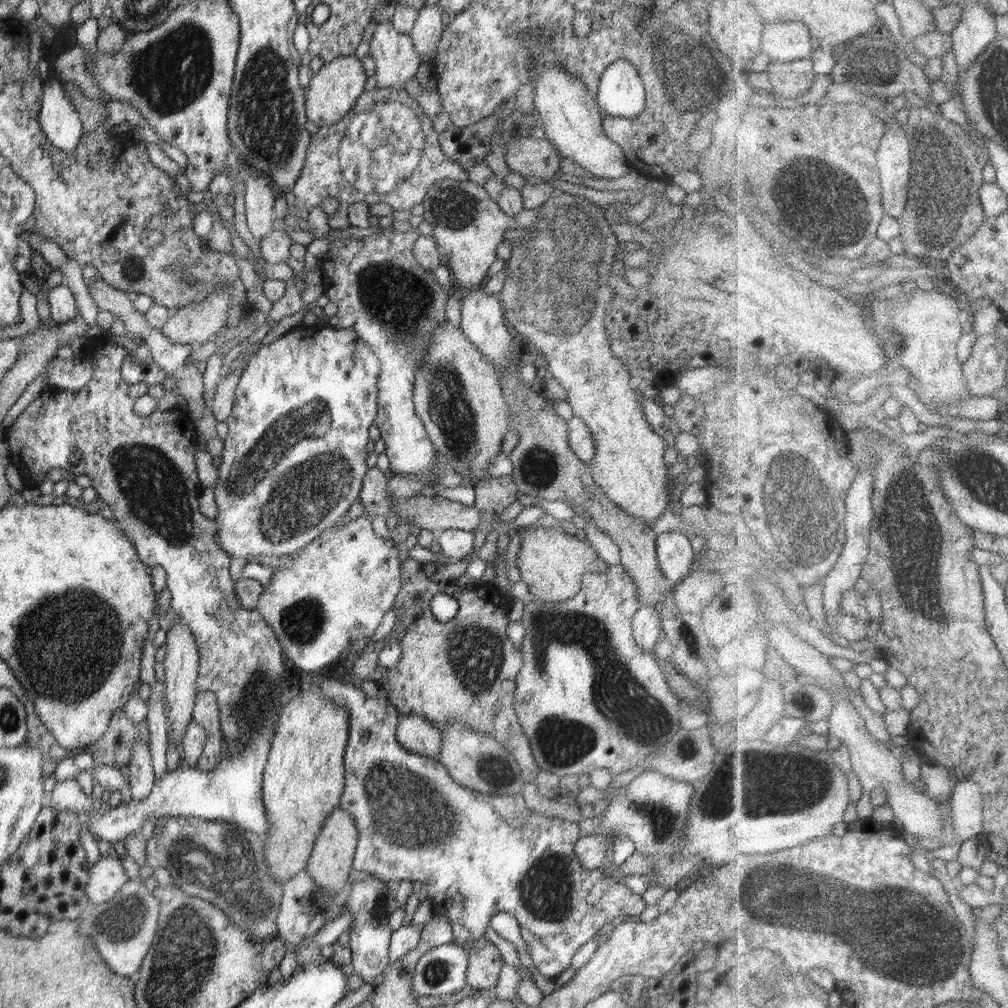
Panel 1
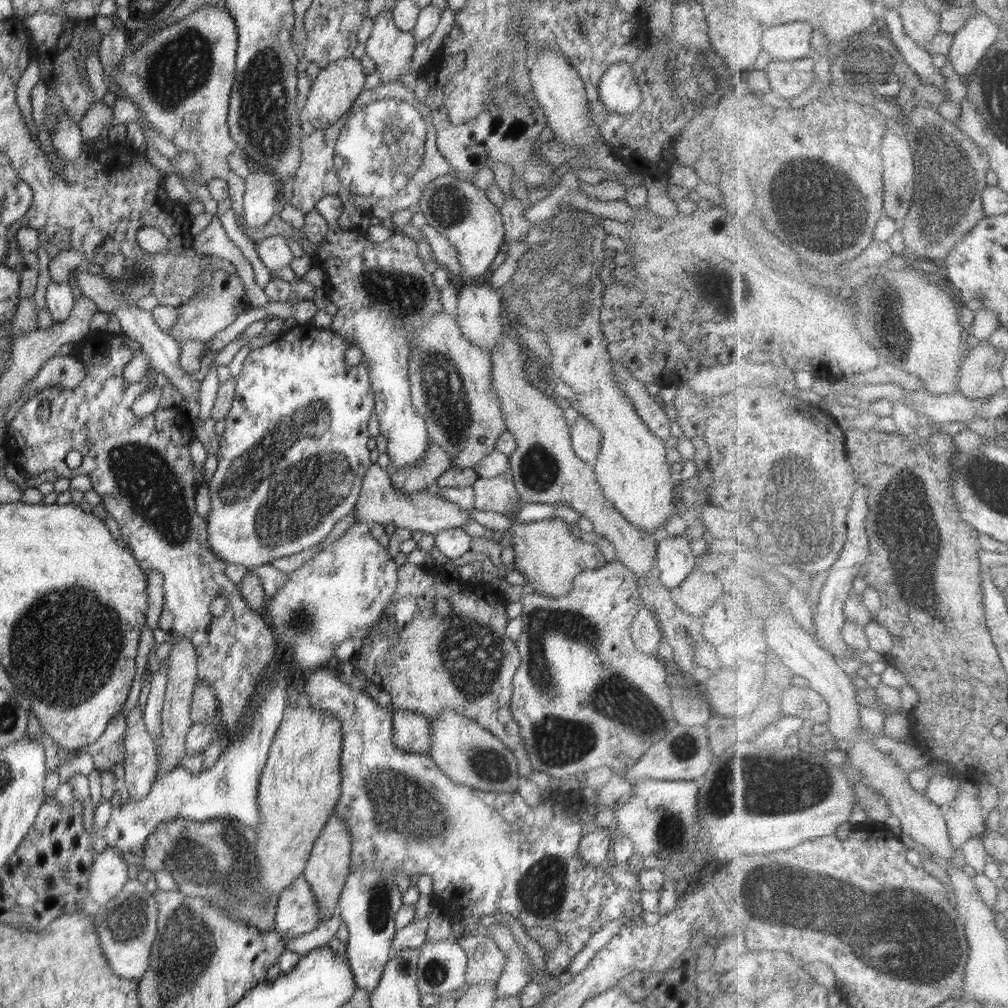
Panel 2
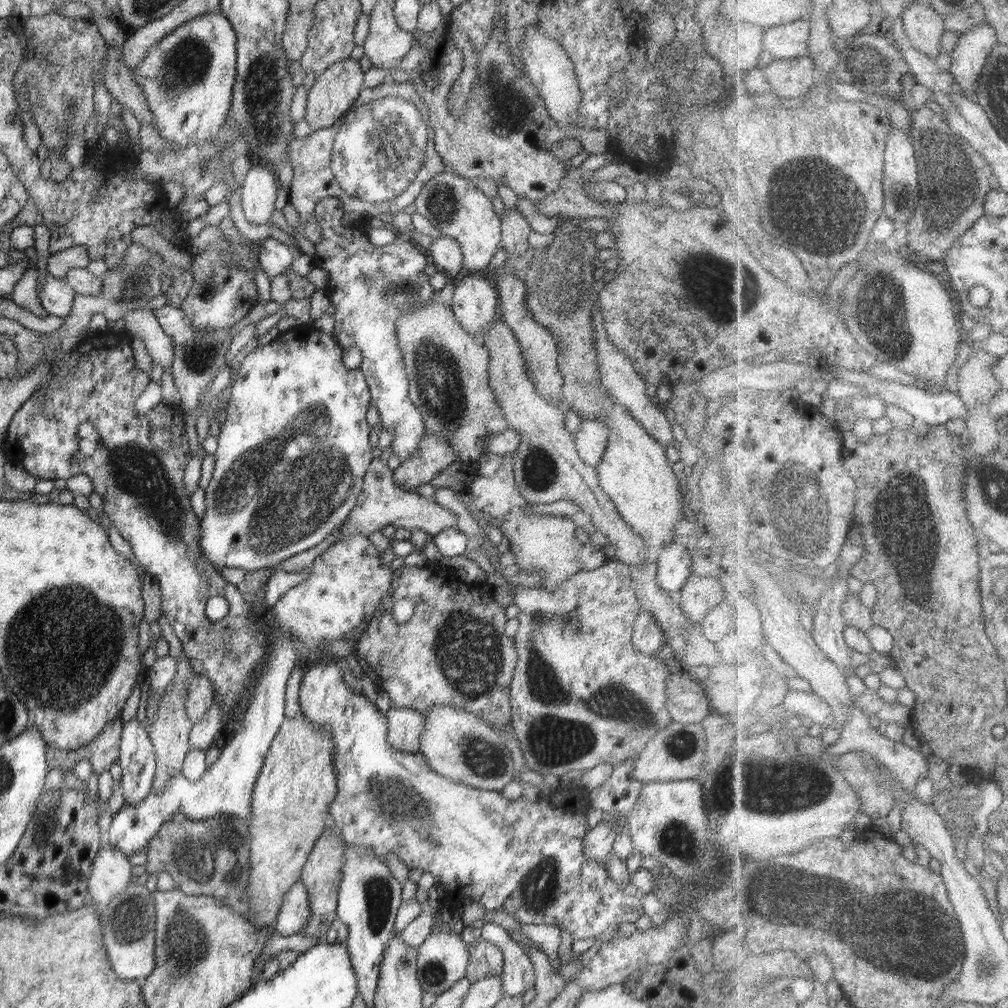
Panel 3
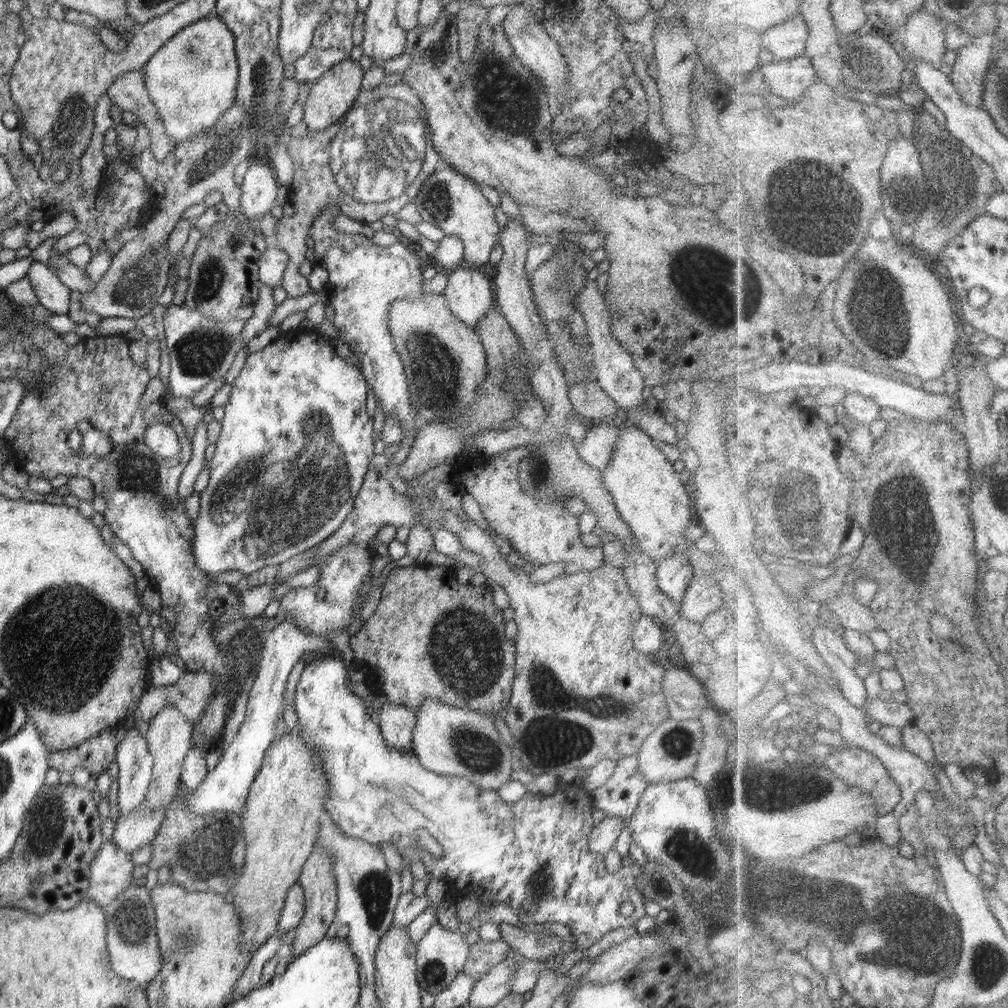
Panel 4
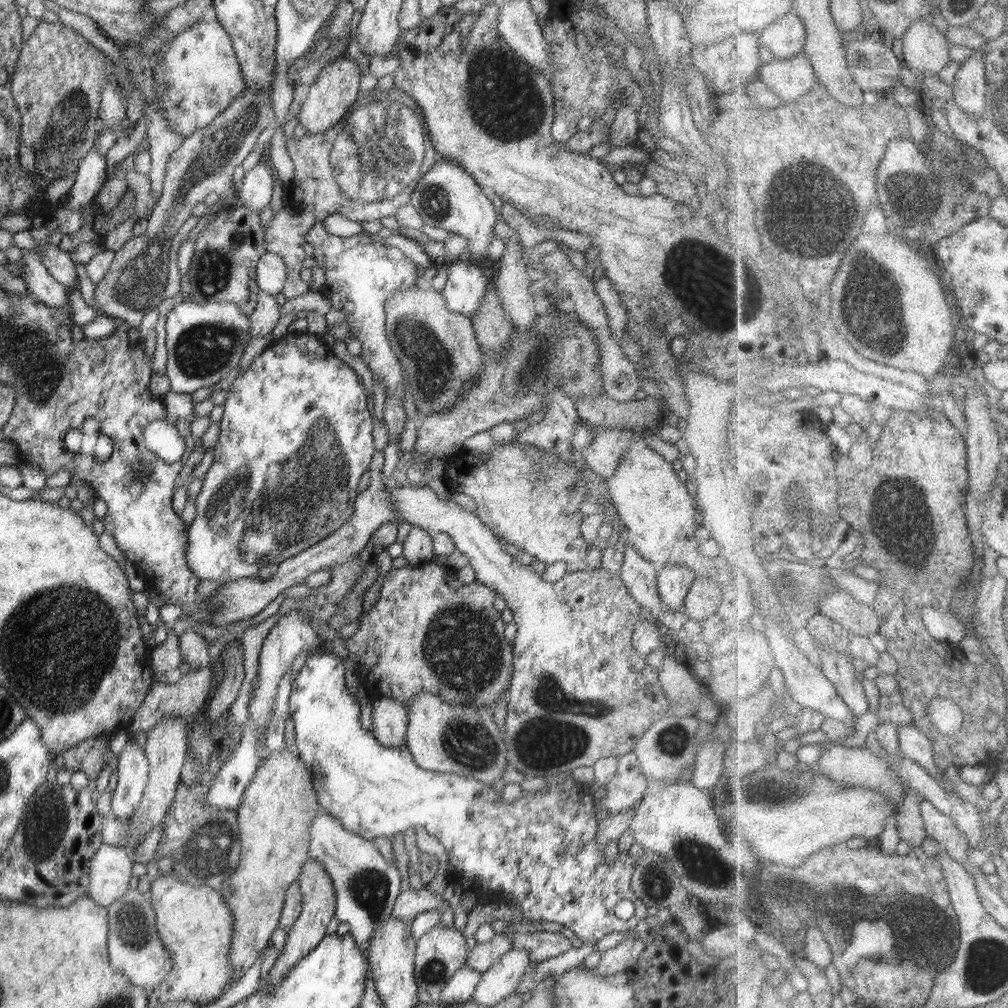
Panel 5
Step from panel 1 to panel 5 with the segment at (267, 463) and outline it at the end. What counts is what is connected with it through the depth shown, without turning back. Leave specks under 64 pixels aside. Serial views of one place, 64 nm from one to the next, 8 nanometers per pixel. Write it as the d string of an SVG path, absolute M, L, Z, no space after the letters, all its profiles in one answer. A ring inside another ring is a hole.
M287 332L255 356L251 365L238 375L227 392L219 438L213 447L213 464L204 476L202 490L195 499L195 519L187 529L186 563L198 579L230 582L255 576L263 566L280 564L282 560L296 556L303 549L324 540L350 519L358 496L358 484L363 474L369 470L372 454L376 449L372 437L374 424L368 410L366 394L367 390L356 372L335 356L323 338L311 333Z

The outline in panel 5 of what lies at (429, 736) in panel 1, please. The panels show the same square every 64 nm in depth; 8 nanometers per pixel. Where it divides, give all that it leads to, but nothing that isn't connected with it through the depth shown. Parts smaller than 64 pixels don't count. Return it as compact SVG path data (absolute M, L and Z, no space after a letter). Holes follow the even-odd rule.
M373 696L372 733L385 747L404 747L406 745L406 724L408 711L405 704L392 698Z

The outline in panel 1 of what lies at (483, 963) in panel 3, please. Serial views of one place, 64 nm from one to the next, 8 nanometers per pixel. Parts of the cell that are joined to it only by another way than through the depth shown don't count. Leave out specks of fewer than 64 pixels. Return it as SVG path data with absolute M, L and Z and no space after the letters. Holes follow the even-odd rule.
M486 938L465 945L468 954L468 972L466 982L476 992L492 991L498 982L504 961L501 953Z

